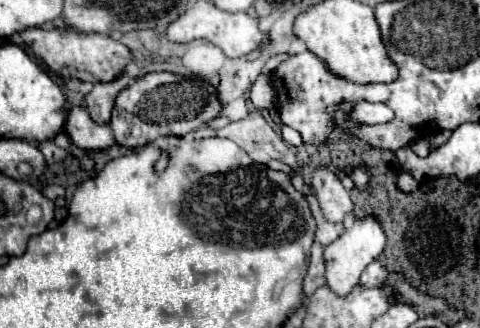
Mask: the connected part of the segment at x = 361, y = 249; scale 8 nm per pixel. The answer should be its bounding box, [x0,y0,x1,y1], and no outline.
[324,216,386,296]

